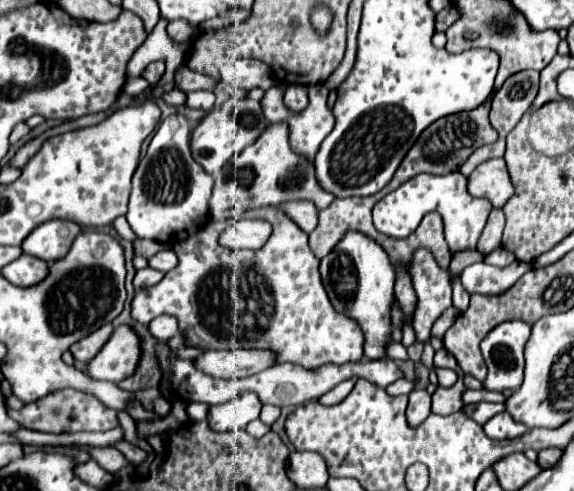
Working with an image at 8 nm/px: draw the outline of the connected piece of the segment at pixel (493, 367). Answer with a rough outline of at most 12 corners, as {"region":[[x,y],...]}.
{"region":[[499,323],[481,341],[489,391],[519,389],[531,325]]}

